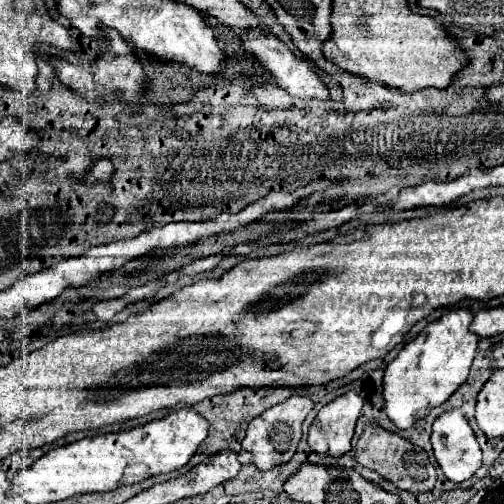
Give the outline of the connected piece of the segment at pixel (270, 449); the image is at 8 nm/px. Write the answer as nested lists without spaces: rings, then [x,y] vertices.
[[[292,395],[290,399],[278,403],[276,407],[270,407],[268,411],[264,411],[262,415],[258,415],[256,419],[250,421],[246,437],[242,441],[242,449],[252,455],[252,461],[260,471],[268,471],[268,469],[284,465],[292,459],[292,455],[296,453],[298,441],[302,437],[302,423],[312,407],[314,407],[314,403],[308,397]]]

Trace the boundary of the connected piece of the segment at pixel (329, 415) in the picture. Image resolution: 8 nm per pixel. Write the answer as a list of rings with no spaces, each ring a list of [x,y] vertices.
[[[348,391],[346,395],[340,395],[332,403],[324,405],[308,431],[310,449],[318,455],[334,457],[348,453],[360,409],[362,397],[354,391]]]

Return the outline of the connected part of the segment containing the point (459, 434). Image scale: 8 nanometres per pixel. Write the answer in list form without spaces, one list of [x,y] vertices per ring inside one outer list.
[[[458,409],[446,411],[434,421],[434,425],[432,425],[432,449],[434,449],[434,457],[436,457],[442,473],[452,483],[462,483],[462,481],[470,479],[478,471],[478,467],[482,465],[482,451],[480,451],[480,445],[476,441],[476,435],[474,435],[472,427],[468,425],[466,417]]]

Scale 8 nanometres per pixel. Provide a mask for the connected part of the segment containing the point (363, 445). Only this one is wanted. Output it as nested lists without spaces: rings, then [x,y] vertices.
[[[370,423],[362,437],[356,443],[356,461],[372,471],[376,471],[380,477],[384,477],[386,481],[394,483],[398,489],[408,491],[408,493],[424,493],[424,491],[432,491],[434,483],[436,483],[436,469],[432,467],[428,453],[422,451],[420,447],[412,445],[410,441],[398,437],[396,433],[390,433],[386,429],[382,429],[376,423]]]

